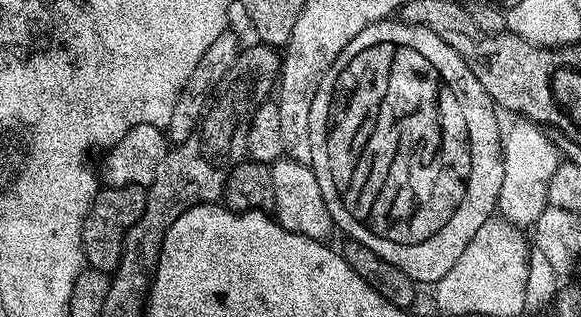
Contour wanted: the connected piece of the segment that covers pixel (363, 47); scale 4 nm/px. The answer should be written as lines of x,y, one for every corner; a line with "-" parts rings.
388,17
378,23
370,23
333,61
333,65
321,77
317,97
313,97
313,110
309,112
309,141
313,141
313,157
309,166
315,170
317,185
321,185
321,197
325,197
325,205
331,214
331,222
347,234
348,240
365,245
365,249
373,249
377,257
389,261
389,265
397,265
401,273
405,273
416,285
434,285
457,265
457,259
465,250
465,245
476,236
477,229
496,214
499,206
499,194
503,184
503,140
501,126
497,116
495,103
481,89
481,81
473,77
473,69
465,65
459,51
453,45
445,45
437,33
419,23
405,23

